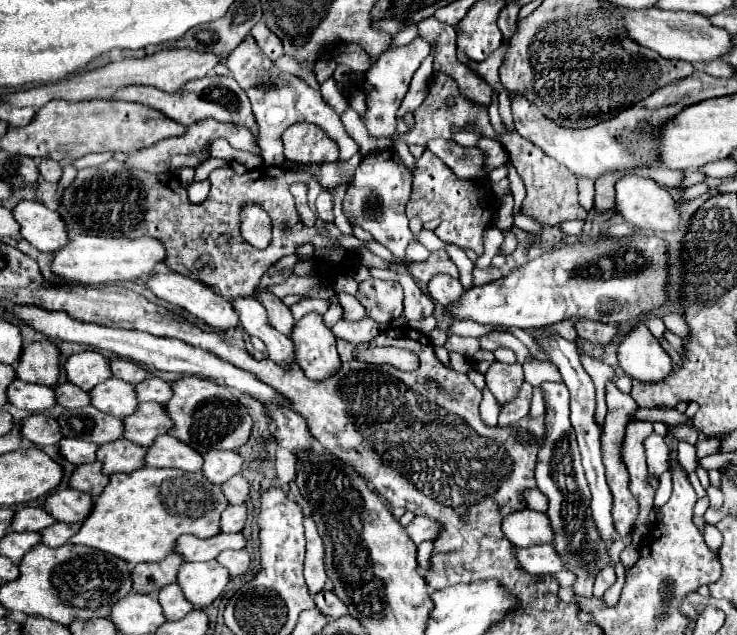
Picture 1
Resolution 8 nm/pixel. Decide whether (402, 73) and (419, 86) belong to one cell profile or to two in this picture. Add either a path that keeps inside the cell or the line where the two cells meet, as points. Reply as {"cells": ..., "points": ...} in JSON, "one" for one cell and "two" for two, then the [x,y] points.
{"cells":"two","points":[[396,134],[398,110],[408,92],[414,73],[416,73],[421,63],[428,57],[430,51]]}

